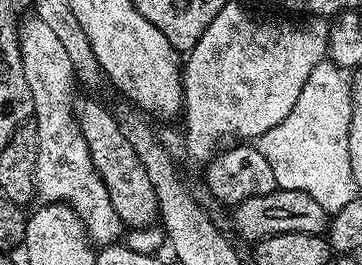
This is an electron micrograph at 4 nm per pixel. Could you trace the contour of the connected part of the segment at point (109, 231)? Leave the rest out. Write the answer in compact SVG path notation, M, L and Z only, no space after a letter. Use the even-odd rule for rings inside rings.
M30 17L30 19L22 18L19 23L19 34L21 37L21 56L23 57L23 73L27 77L27 85L31 89L31 97L33 98L33 115L35 116L35 122L37 124L37 194L36 198L40 200L42 204L46 203L68 203L70 206L77 211L78 215L81 217L86 231L89 234L90 239L94 244L97 245L113 245L118 242L117 239L121 235L121 229L123 229L123 222L119 213L115 211L115 205L111 201L111 193L107 189L107 185L103 180L101 180L101 175L97 171L96 167L93 165L93 158L91 153L87 149L87 141L83 137L81 132L81 124L77 121L77 116L75 114L75 98L73 99L73 94L79 90L79 82L77 79L76 71L73 68L70 54L63 47L61 41L59 41L58 34L54 32L46 24L45 21L38 19L36 17Z

